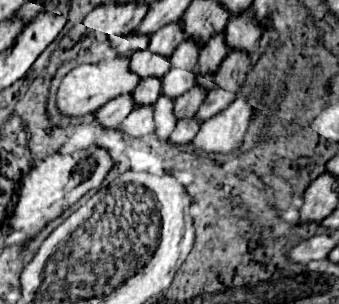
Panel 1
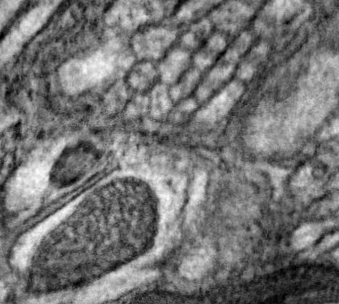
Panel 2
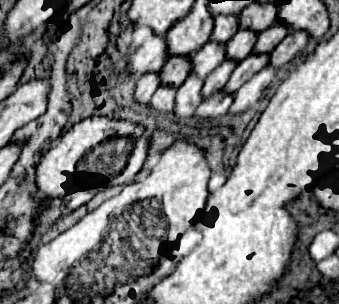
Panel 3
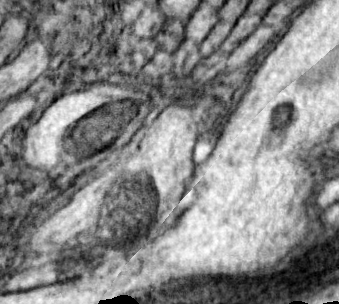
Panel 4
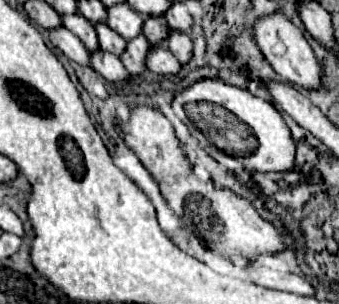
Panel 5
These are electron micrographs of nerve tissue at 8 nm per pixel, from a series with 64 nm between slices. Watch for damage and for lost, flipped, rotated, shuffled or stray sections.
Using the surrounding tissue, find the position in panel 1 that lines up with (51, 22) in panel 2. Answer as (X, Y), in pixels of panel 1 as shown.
(66, 32)

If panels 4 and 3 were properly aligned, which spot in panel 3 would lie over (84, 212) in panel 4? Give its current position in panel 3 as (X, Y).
(97, 237)

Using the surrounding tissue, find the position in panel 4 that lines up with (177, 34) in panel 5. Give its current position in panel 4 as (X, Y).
(156, 29)

